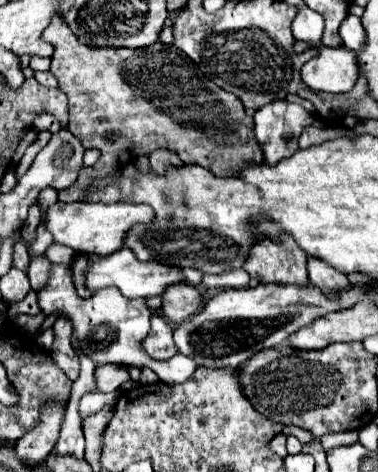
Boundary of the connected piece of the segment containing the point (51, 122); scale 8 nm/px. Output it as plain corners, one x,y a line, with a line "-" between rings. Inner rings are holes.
39,114
36,116
33,127
36,130
50,130
50,132
58,132
60,130
60,122
51,114

